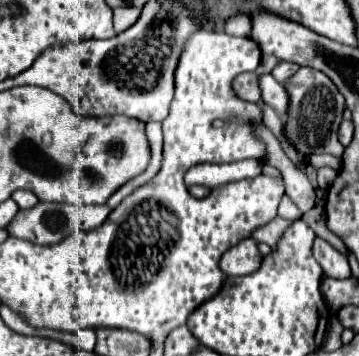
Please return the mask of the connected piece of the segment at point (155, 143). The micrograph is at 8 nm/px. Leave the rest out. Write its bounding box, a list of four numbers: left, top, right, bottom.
[106,122,162,208]

